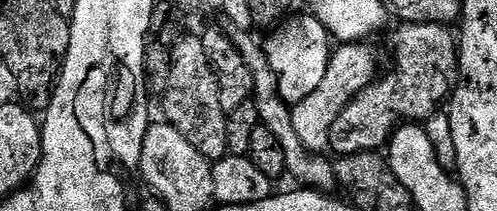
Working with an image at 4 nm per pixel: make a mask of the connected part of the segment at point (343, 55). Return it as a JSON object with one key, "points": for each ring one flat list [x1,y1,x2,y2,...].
{"points":[[359,42,338,46,329,56,327,73,323,73,323,81,319,81,315,93,303,97,303,101,292,104,295,133,299,133,299,141,303,141,308,151,321,153,328,148,331,125,335,123,335,117,361,92,362,88,376,78,377,55,371,48,365,46,369,45]]}

